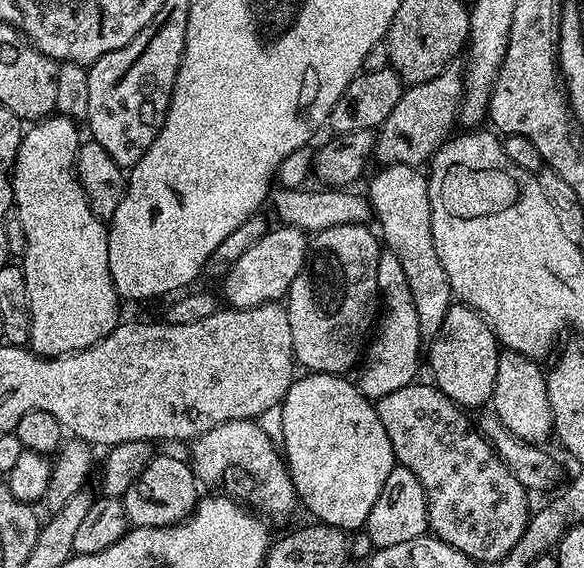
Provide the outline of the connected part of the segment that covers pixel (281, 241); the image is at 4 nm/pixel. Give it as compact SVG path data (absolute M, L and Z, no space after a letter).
M279 225L277 229L267 229L266 235L256 240L256 244L252 244L252 248L248 248L248 252L244 252L244 256L240 256L240 260L236 260L225 278L221 279L220 286L227 307L235 310L256 308L266 302L285 299L290 293L292 280L296 280L308 261L308 234L295 226Z

